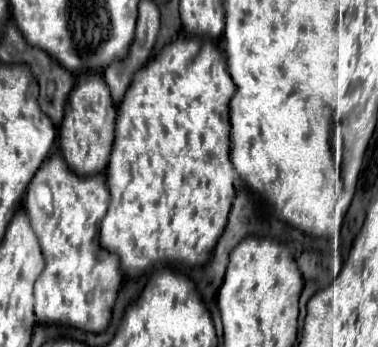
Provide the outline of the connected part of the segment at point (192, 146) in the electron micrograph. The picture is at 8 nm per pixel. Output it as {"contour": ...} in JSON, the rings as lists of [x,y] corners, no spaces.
{"contour":[[[178,35],[168,45],[164,45],[160,49],[160,53],[146,63],[146,67],[142,67],[140,71],[134,73],[134,79],[132,79],[124,99],[118,103],[116,139],[114,139],[110,163],[106,169],[106,183],[110,189],[110,207],[108,207],[108,213],[100,225],[102,247],[120,257],[120,263],[122,263],[122,269],[126,275],[138,277],[144,271],[148,271],[148,267],[156,267],[156,265],[172,265],[172,263],[204,265],[210,259],[210,253],[226,227],[232,199],[236,193],[236,187],[234,187],[236,185],[236,171],[234,171],[234,165],[230,161],[230,115],[228,115],[228,103],[230,103],[232,95],[234,95],[234,83],[230,79],[226,57],[212,39],[208,39],[208,43],[204,43],[204,39],[198,39],[198,37]]]}

